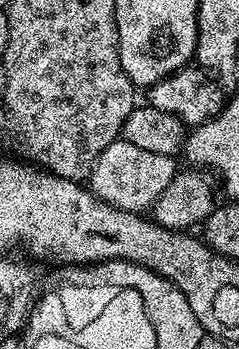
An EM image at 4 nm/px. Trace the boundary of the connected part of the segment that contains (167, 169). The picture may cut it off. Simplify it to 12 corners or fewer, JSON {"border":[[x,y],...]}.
{"border":[[110,142],[92,167],[99,200],[127,212],[151,209],[177,161]]}

